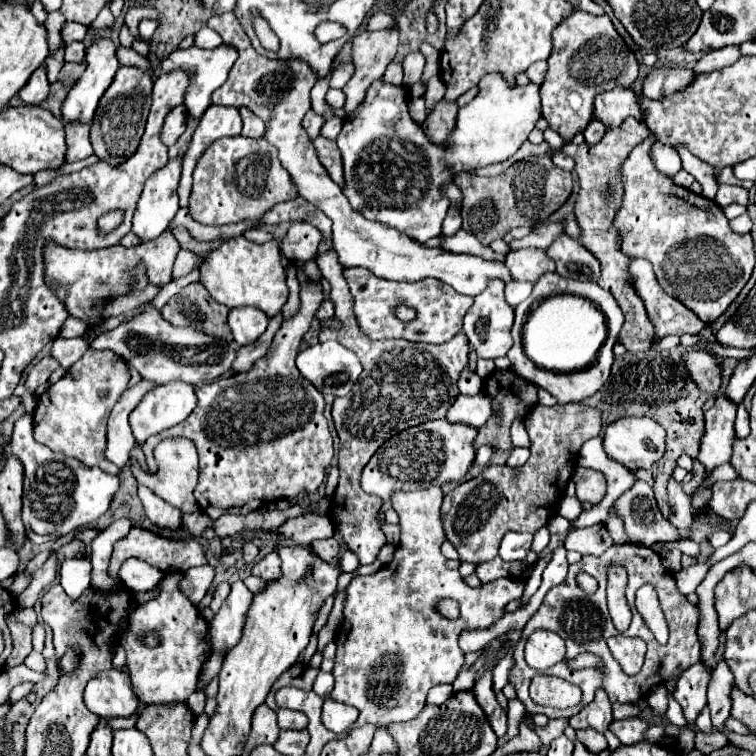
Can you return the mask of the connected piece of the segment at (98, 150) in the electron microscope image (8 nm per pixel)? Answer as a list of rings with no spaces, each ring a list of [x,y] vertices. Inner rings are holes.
[[[135,68],[117,70],[113,84],[109,86],[109,90],[103,94],[99,102],[99,108],[93,118],[93,126],[91,126],[91,144],[99,160],[111,166],[117,166],[129,160],[137,152],[141,134],[145,132],[145,118],[151,106],[151,88],[153,88],[151,72],[143,74]]]

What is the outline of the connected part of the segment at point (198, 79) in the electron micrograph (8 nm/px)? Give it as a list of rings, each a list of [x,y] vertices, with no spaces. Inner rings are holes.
[[[217,46],[211,50],[203,50],[203,48],[185,48],[185,50],[175,50],[171,52],[167,58],[159,60],[159,68],[191,68],[191,84],[187,88],[187,96],[185,96],[185,106],[187,112],[195,118],[199,118],[207,106],[211,104],[211,94],[215,88],[219,88],[221,84],[225,84],[227,80],[227,72],[231,70],[233,62],[237,60],[237,50],[233,50],[233,46]]]

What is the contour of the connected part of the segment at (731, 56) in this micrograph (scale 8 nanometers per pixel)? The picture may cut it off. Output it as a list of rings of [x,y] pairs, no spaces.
[[[727,46],[715,52],[707,52],[703,54],[703,58],[695,64],[695,74],[707,74],[709,70],[721,70],[725,66],[731,66],[733,62],[737,62],[741,58],[739,48],[737,46]]]

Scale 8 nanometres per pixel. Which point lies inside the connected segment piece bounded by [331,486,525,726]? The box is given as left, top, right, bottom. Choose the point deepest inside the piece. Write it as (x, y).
(393, 646)

